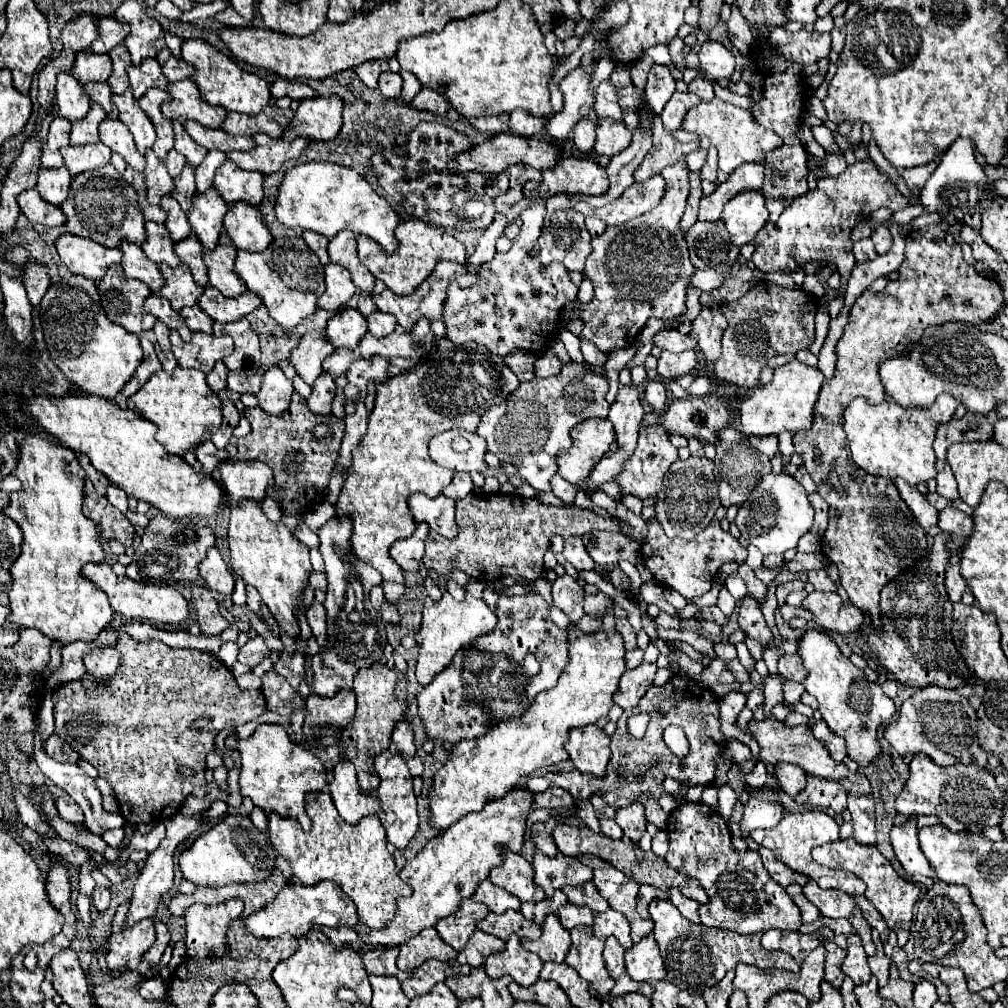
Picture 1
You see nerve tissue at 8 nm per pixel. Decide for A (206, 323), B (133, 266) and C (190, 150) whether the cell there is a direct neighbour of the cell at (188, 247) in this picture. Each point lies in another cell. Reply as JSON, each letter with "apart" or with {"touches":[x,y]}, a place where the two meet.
{"A":"apart","B":"apart","C":"apart"}

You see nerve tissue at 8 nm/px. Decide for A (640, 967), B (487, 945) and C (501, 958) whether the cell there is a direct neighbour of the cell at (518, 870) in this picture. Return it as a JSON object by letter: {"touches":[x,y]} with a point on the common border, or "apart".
{"A":"apart","B":"apart","C":"apart"}

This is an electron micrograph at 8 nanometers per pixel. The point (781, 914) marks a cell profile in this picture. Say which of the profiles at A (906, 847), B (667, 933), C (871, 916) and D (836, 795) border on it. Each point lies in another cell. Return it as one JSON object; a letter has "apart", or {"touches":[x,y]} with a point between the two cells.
{"A":"apart","B":{"touches":[730,930]},"C":"apart","D":"apart"}

